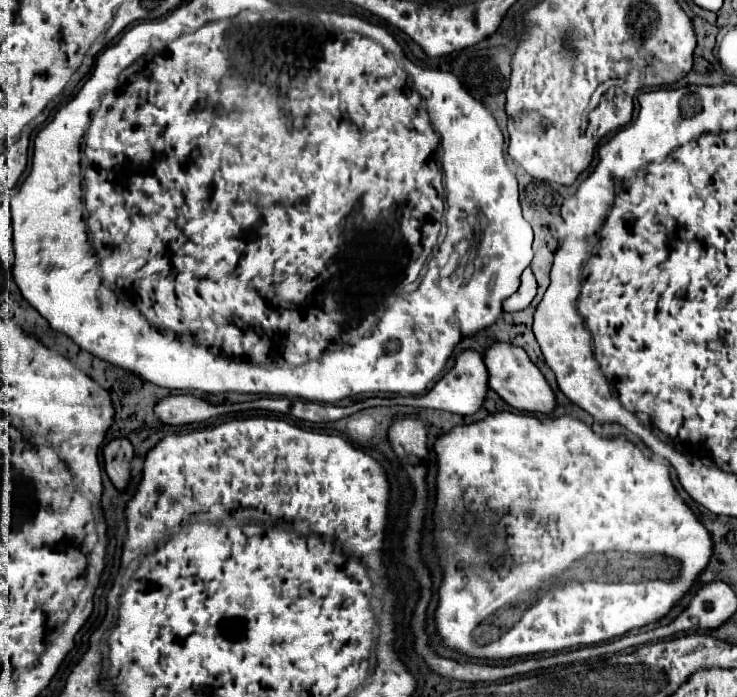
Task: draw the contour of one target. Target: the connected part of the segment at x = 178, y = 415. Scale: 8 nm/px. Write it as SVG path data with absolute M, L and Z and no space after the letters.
M168 396L158 402L154 412L162 422L178 426L178 424L204 422L212 416L228 412L228 406L214 406L194 396Z

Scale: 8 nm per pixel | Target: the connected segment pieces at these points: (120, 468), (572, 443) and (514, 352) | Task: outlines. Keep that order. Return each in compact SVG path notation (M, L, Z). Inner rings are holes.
M126 438L112 440L104 448L104 468L120 492L124 492L132 480L132 460L134 448Z
M504 410L504 412L490 412L486 418L482 418L478 422L456 426L450 432L438 436L436 444L434 444L434 452L436 452L438 474L436 474L437 493L432 514L434 529L431 534L443 569L442 584L438 588L438 608L434 612L434 624L436 624L436 636L442 640L442 644L448 650L454 650L466 658L478 658L478 660L530 658L530 656L544 654L544 652L554 654L554 652L562 652L562 650L574 650L580 646L596 646L596 644L602 644L602 642L608 642L614 638L622 638L622 636L630 634L632 630L640 630L648 624L656 624L670 610L674 610L680 604L680 600L692 590L692 586L698 582L700 574L706 570L706 566L712 560L712 552L714 552L712 536L706 530L706 526L696 518L692 508L674 490L667 462L663 459L646 456L646 452L642 452L626 436L600 436L590 426L586 426L584 422L580 422L578 418L572 418L572 416L536 418L536 416ZM520 452L522 454L526 452L524 460L520 458ZM452 524L456 524L458 529L452 529ZM497 538L501 539L500 541L504 544L500 554L494 554L490 548ZM459 548L463 553L464 550L472 550L473 555L464 553L464 558L459 561ZM606 552L610 552L614 556L608 564L606 564ZM642 558L658 558L658 560L670 558L670 560L678 562L678 570L658 570L654 566L642 566ZM578 562L588 562L590 570L586 566L582 566L584 572L576 574L576 570L572 570L572 568L576 568ZM576 582L582 582L588 588L578 586Z
M494 342L486 352L484 352L484 364L488 368L488 386L512 408L520 412L552 412L554 408L554 392L550 390L546 378L542 372L532 364L528 354L514 344L508 342Z

